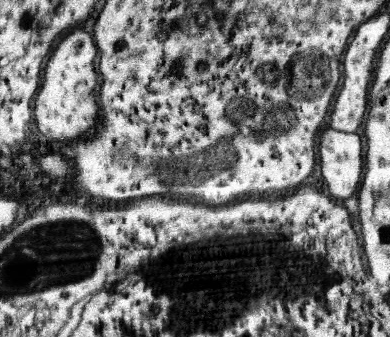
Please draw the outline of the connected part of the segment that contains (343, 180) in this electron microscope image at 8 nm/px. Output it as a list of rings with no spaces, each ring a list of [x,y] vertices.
[[[328,128],[322,132],[318,156],[328,192],[336,198],[350,198],[362,178],[362,138]]]

